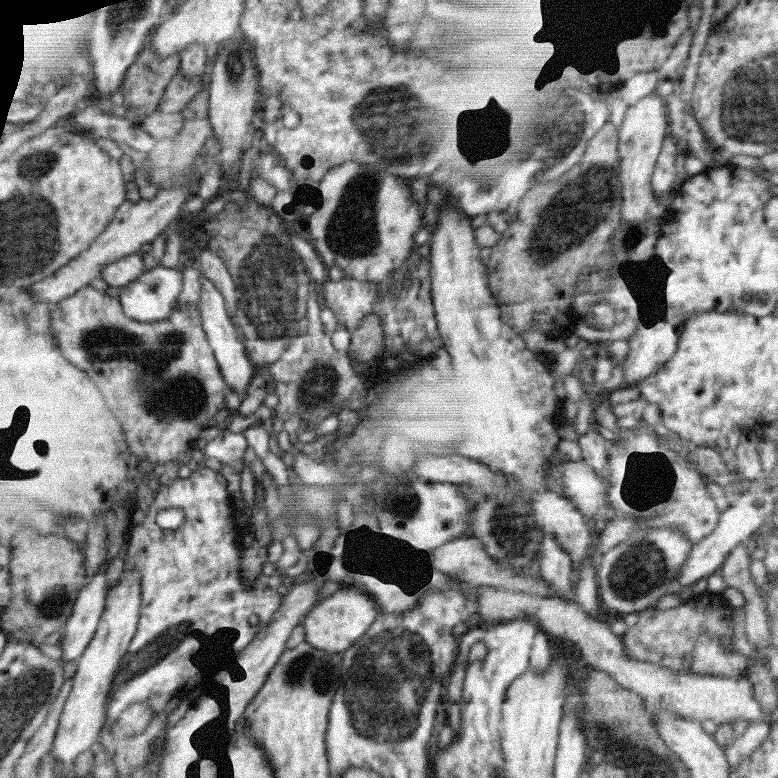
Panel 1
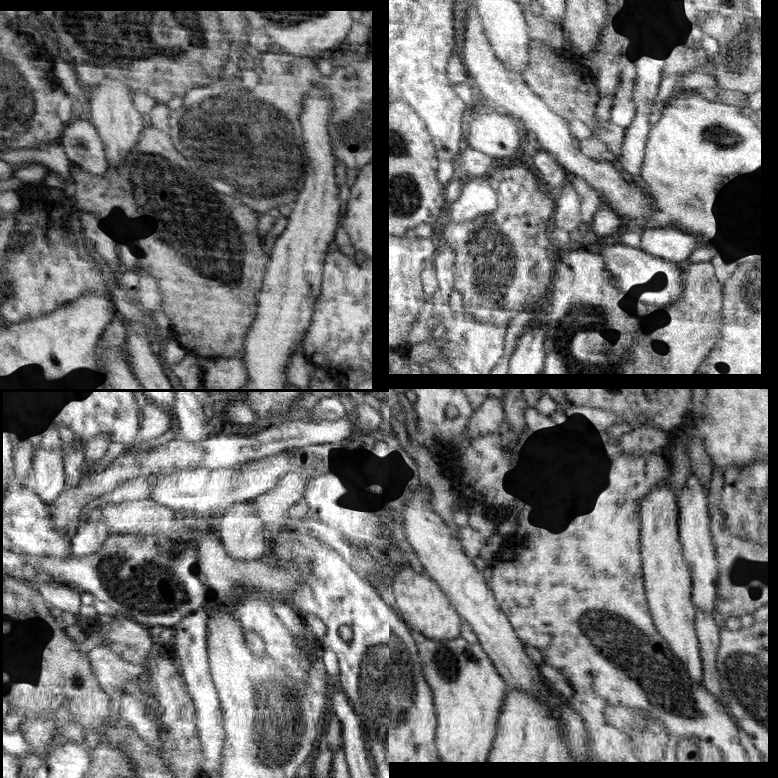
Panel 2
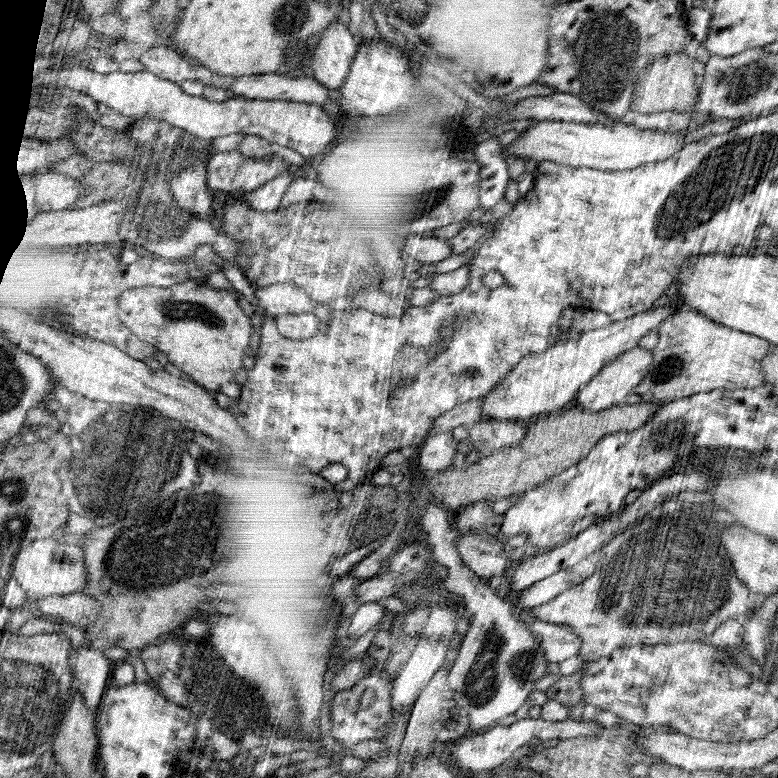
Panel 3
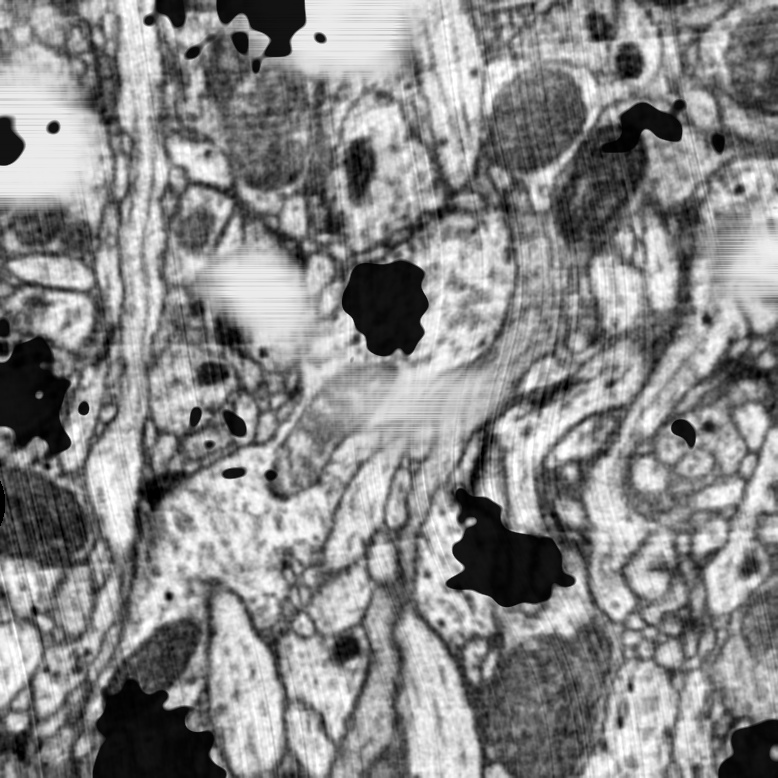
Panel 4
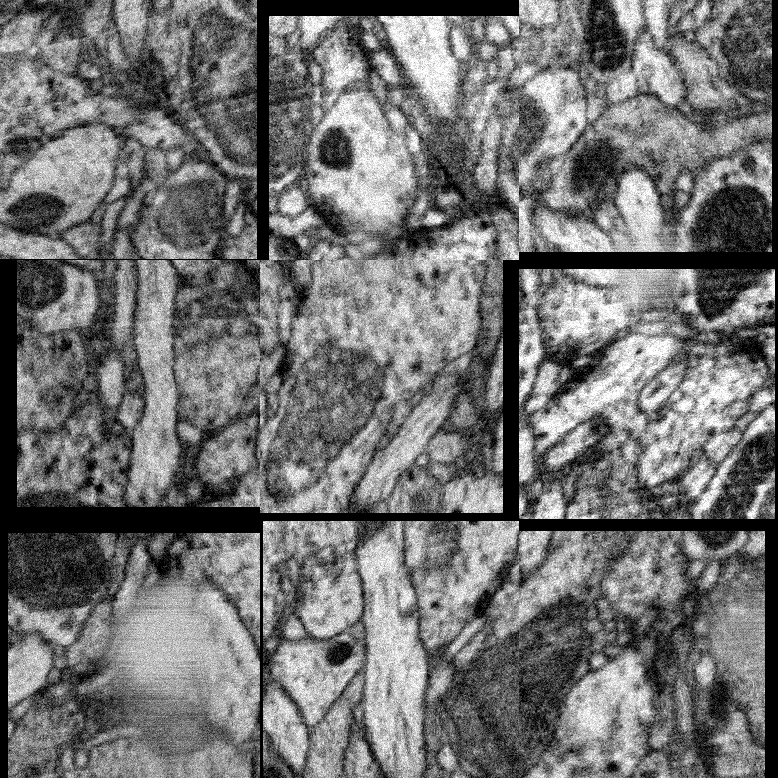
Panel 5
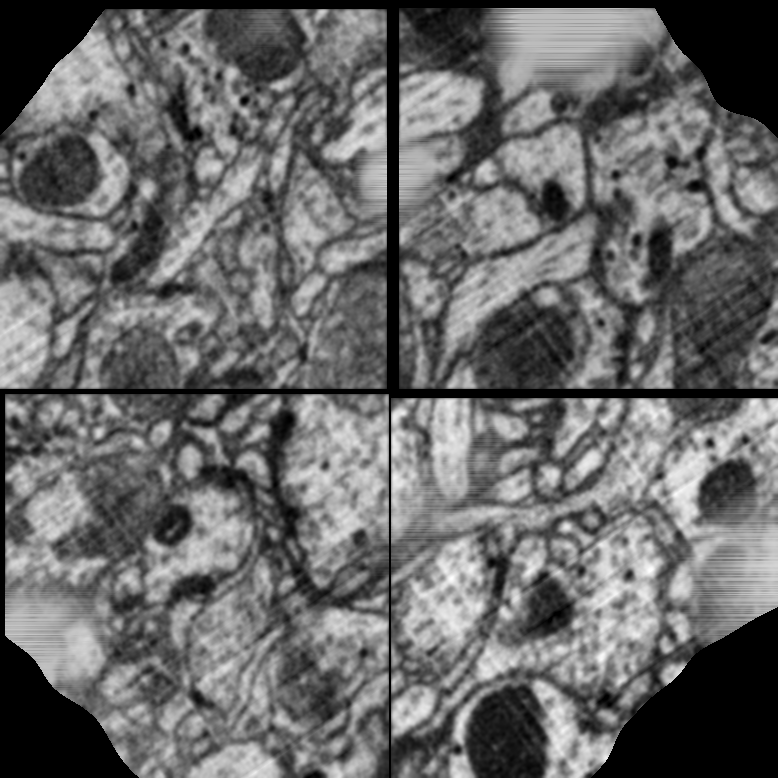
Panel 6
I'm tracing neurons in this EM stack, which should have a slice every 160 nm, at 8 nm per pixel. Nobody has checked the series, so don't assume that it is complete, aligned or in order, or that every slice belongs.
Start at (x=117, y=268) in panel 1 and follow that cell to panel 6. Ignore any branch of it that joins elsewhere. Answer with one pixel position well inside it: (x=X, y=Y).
(x=11, y=220)

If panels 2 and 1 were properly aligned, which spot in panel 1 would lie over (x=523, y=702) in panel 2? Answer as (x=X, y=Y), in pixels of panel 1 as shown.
(x=244, y=702)

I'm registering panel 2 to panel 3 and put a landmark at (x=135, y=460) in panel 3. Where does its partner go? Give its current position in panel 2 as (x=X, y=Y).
(x=244, y=157)

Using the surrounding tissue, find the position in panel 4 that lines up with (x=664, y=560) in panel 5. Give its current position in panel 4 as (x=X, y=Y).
(x=691, y=585)

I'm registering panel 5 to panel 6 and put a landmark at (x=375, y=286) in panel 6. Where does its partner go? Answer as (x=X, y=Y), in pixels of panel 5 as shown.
(x=294, y=469)

